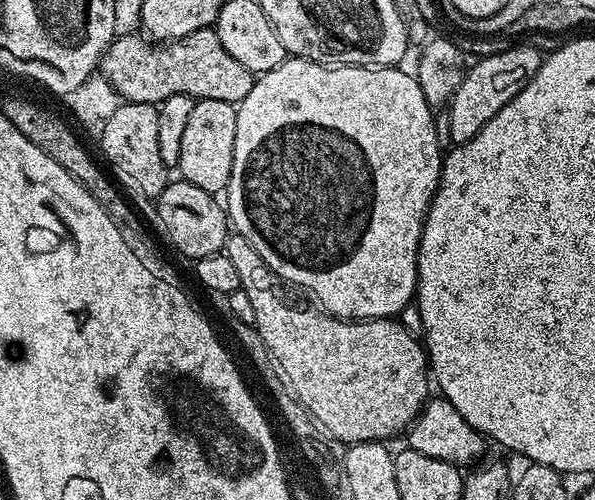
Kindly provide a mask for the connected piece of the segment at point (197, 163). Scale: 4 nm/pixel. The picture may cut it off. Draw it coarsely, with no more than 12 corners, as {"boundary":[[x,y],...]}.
{"boundary":[[196,100],[178,176],[222,194],[233,171],[237,108]]}

